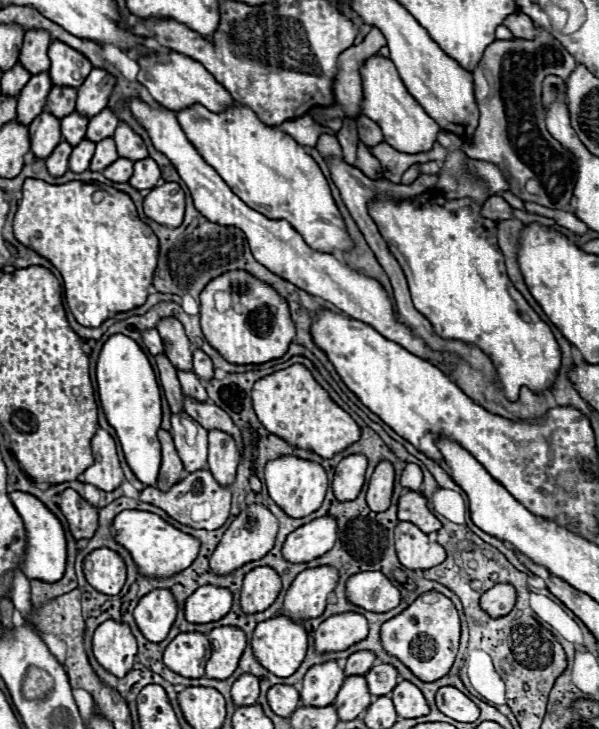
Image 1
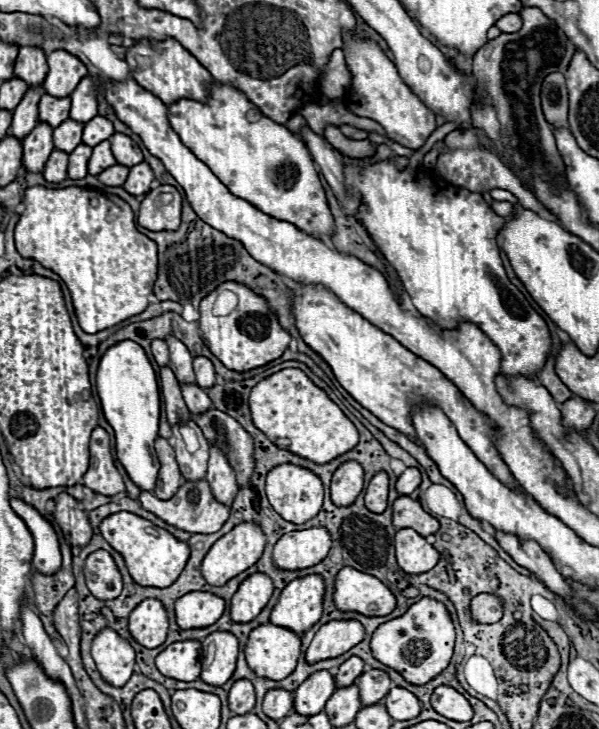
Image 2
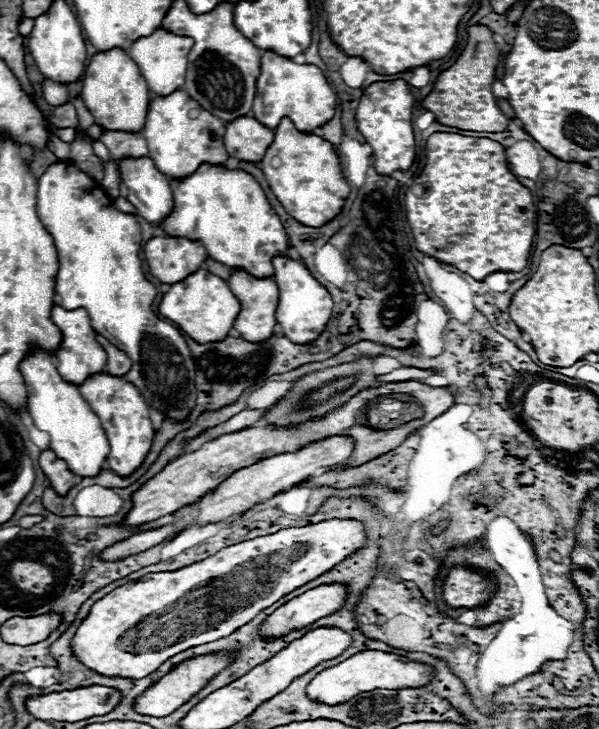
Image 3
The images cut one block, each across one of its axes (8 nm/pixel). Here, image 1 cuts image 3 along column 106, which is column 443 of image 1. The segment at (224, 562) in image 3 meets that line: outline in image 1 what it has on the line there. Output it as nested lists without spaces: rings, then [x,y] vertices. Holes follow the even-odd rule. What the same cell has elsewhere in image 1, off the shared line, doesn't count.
[[[430,590],[420,594],[404,612],[384,622],[380,638],[386,652],[404,662],[416,678],[432,682],[446,676],[454,664],[460,644],[460,614],[450,598]]]

